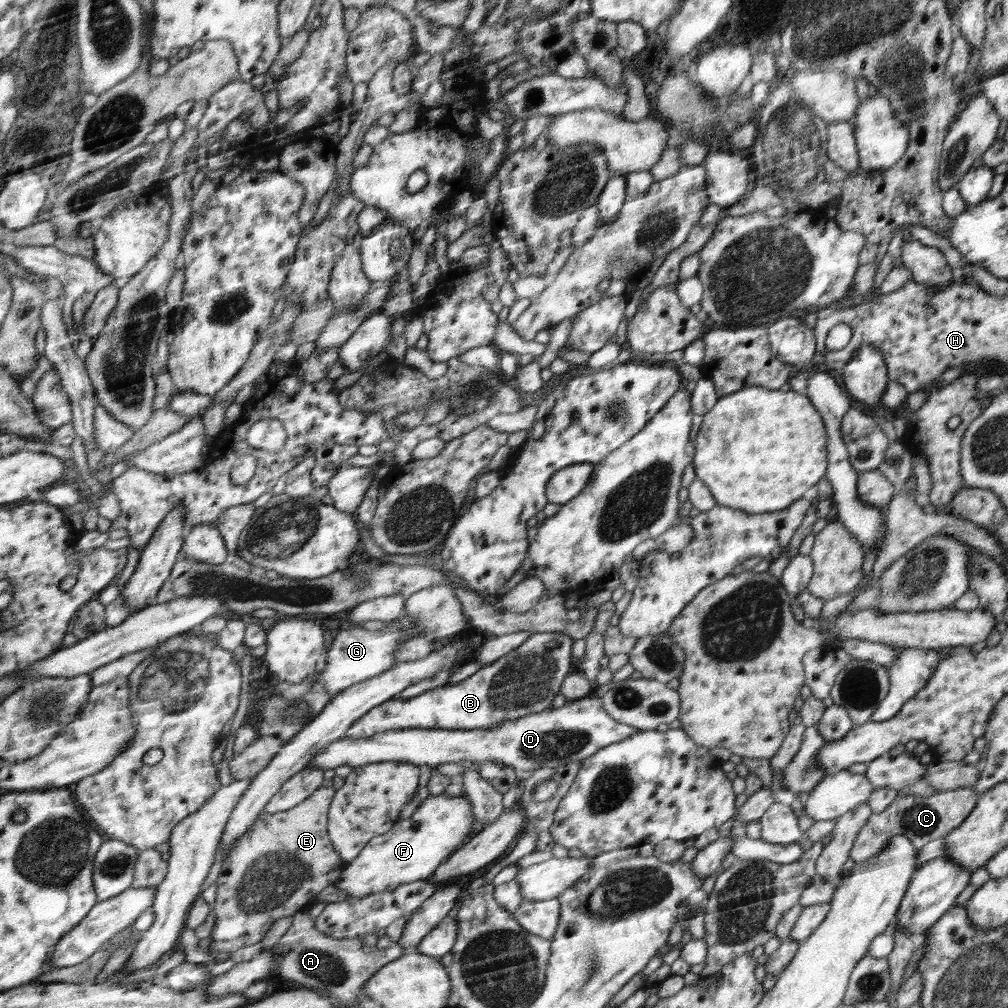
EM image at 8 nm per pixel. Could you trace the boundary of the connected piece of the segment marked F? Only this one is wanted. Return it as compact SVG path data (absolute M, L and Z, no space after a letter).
M466 795L428 797L408 819L402 819L390 831L371 839L361 854L347 863L334 883L348 897L363 897L374 892L391 891L402 883L414 883L435 874L442 860L458 848L472 828L474 806Z

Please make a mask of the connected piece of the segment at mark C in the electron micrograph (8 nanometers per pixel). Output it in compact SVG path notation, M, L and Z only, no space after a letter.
M975 784L969 788L944 792L938 791L930 797L898 795L884 812L872 814L868 818L868 822L858 832L858 836L854 840L854 846L852 846L848 856L855 863L867 862L868 859L876 858L876 855L880 854L880 851L884 851L884 847L888 846L894 835L909 837L910 842L917 849L922 848L924 844L928 844L931 840L944 838L944 836L950 834L955 828L962 826L966 822L968 816L978 806L979 796L976 793Z

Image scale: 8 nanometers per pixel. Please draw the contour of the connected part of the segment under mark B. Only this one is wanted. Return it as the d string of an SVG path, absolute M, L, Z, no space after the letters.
M562 632L532 633L514 651L498 658L489 666L484 666L467 679L452 685L446 684L438 689L430 690L409 699L392 698L386 703L372 708L366 715L358 719L347 730L345 738L358 740L370 738L380 732L398 731L399 729L446 729L446 730L472 730L480 728L496 728L500 724L516 719L523 719L528 715L544 712L552 706L552 700L560 692L560 686L566 682L572 666L572 644L574 639Z

